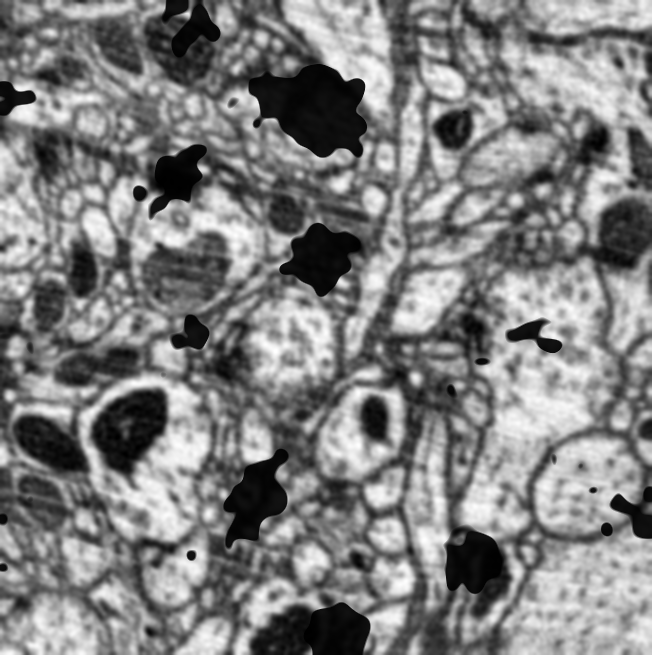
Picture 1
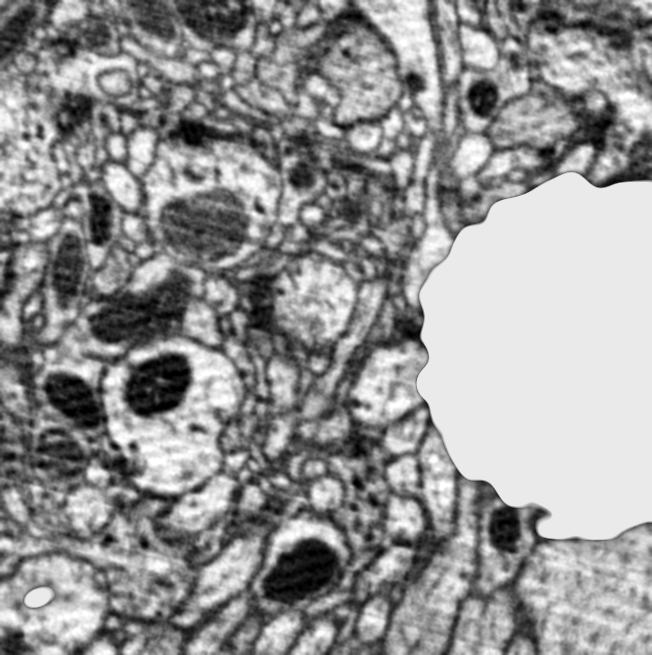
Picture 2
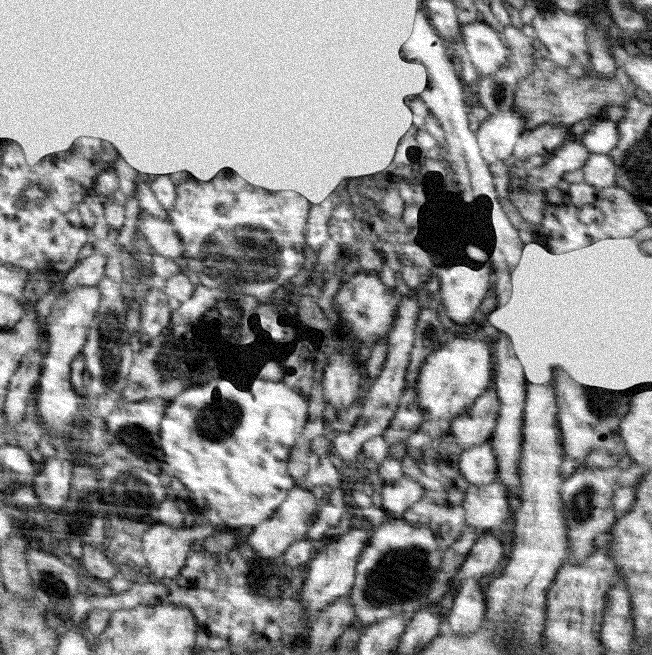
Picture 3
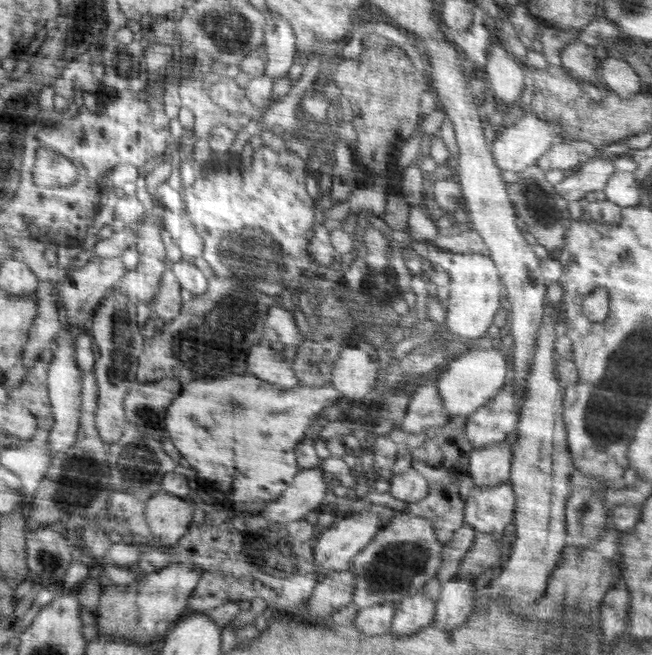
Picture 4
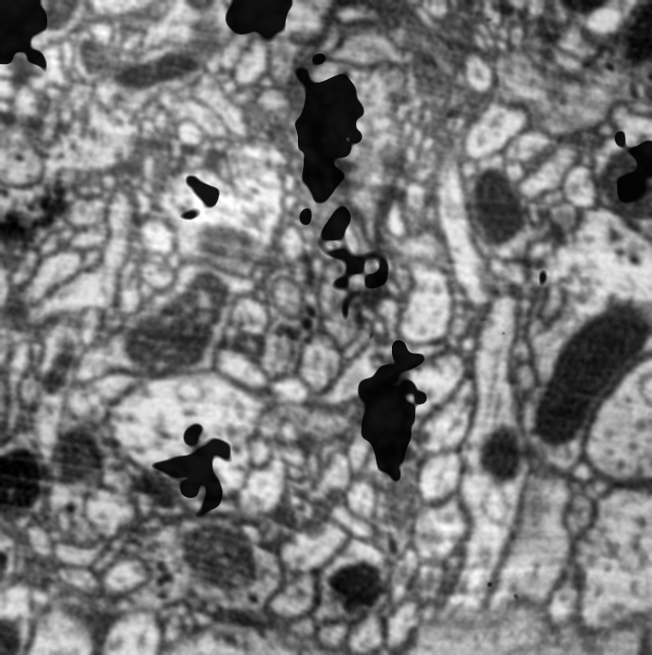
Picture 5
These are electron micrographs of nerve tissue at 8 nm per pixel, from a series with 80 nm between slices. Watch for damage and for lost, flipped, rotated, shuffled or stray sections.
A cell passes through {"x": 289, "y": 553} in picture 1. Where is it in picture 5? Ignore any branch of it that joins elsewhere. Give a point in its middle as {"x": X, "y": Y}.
{"x": 362, "y": 499}

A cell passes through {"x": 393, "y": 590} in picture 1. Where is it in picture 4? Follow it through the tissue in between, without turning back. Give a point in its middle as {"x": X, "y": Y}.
{"x": 491, "y": 509}

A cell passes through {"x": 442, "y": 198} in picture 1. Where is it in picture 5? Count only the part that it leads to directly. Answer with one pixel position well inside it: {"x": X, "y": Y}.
{"x": 491, "y": 131}

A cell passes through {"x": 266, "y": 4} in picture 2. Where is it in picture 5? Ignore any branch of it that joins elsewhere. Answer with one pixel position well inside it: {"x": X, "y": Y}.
{"x": 253, "y": 66}

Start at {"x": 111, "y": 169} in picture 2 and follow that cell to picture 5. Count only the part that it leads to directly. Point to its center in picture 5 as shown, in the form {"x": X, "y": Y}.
{"x": 157, "y": 237}

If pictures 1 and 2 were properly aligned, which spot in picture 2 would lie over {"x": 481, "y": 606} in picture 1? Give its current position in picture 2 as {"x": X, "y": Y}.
{"x": 484, "y": 572}

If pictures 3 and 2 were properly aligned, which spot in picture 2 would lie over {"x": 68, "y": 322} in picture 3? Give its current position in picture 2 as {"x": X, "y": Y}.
{"x": 26, "y": 265}

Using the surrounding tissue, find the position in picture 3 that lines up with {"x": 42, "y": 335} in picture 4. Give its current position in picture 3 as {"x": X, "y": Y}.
{"x": 31, "y": 365}

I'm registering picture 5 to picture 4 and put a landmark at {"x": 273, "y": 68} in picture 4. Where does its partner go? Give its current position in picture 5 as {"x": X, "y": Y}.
{"x": 248, "y": 69}

